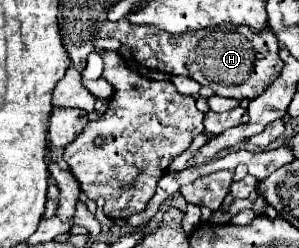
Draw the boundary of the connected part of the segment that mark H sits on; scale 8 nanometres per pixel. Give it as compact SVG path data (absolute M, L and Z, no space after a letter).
M122 18L118 22L106 20L98 36L118 38L122 46L130 48L134 62L138 62L140 66L172 76L190 76L198 84L212 88L218 96L224 96L224 84L230 86L230 82L250 82L256 96L274 80L272 76L278 76L278 68L274 68L274 64L282 64L278 56L278 38L274 36L270 26L266 26L262 32L250 32L242 26L218 26L174 36L154 26L134 26L126 18Z

